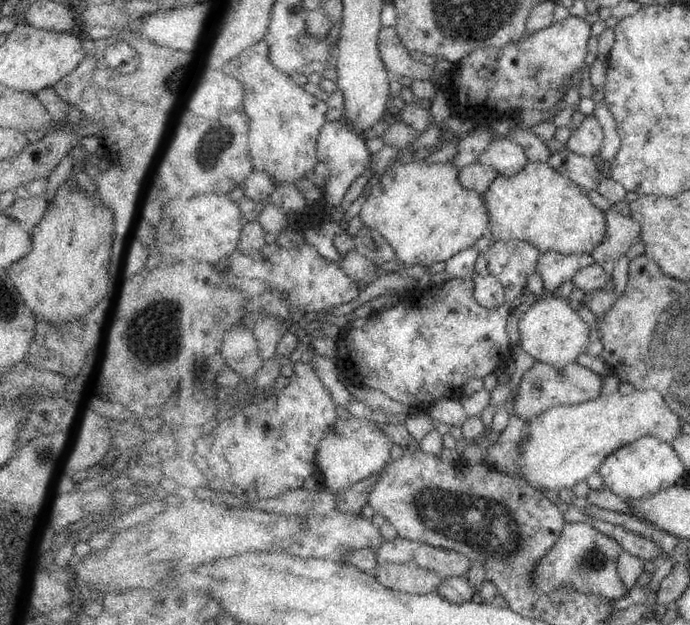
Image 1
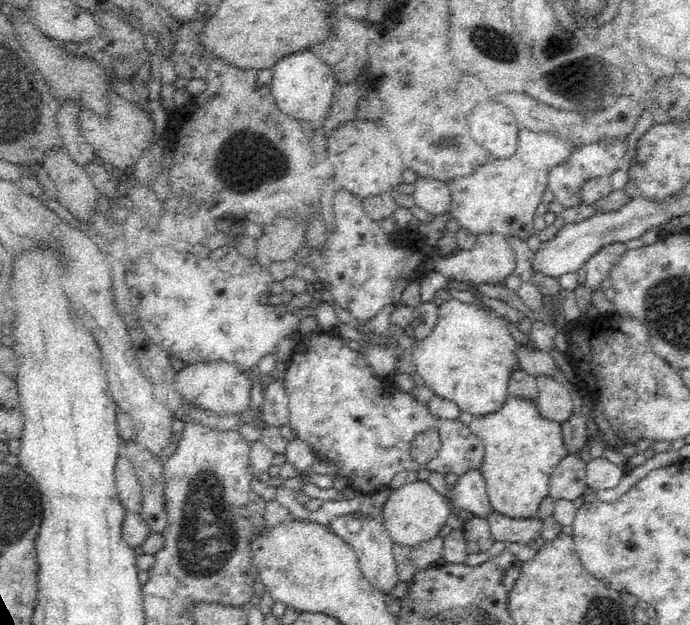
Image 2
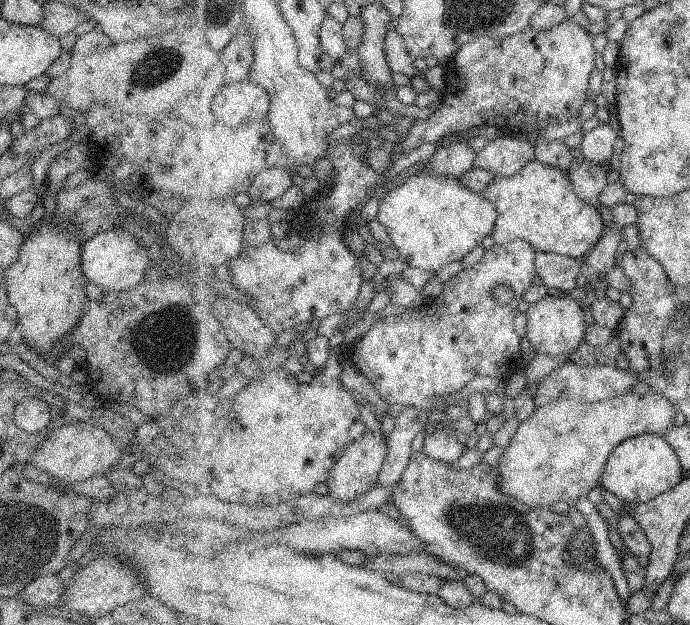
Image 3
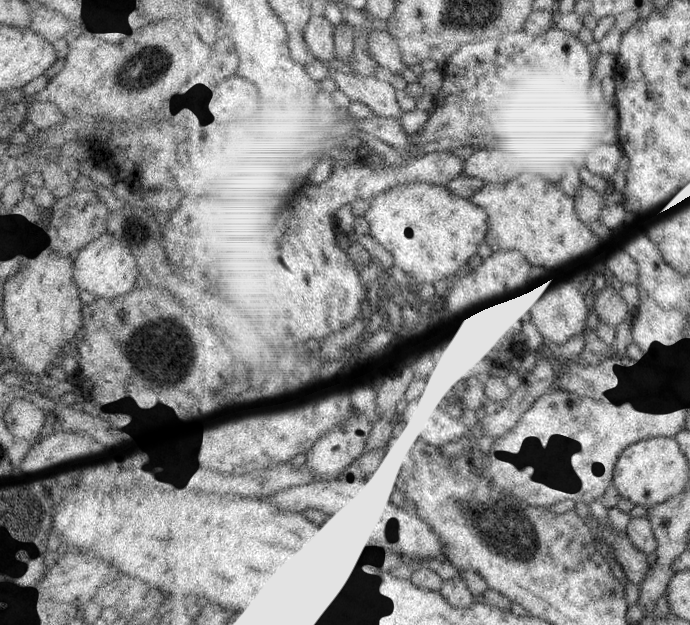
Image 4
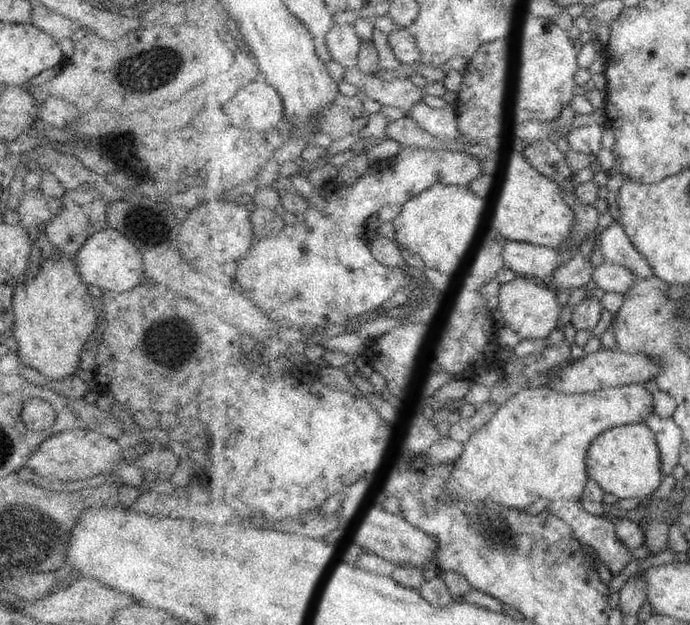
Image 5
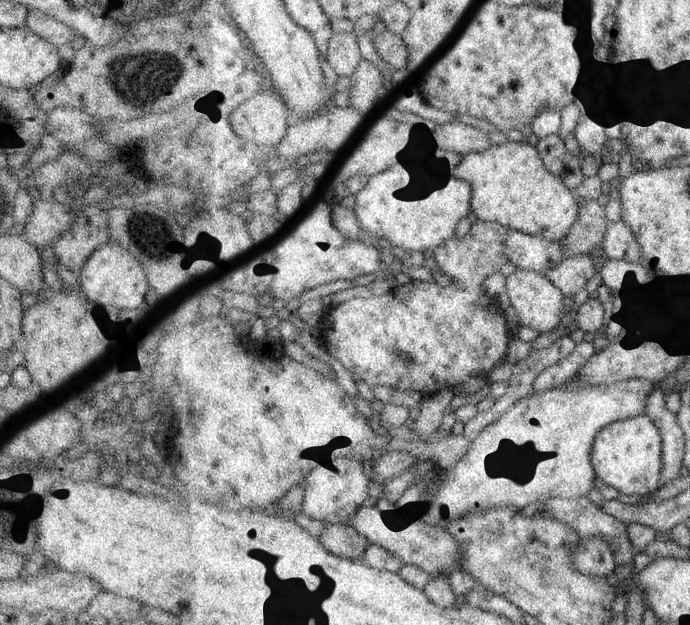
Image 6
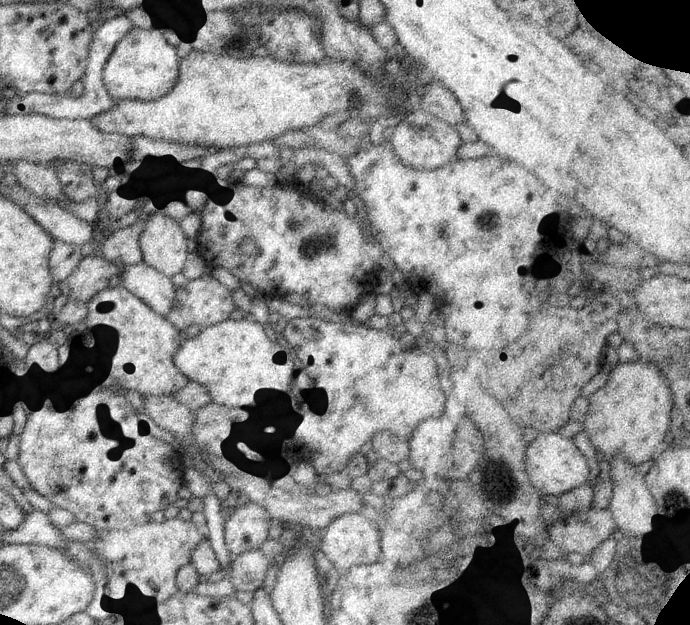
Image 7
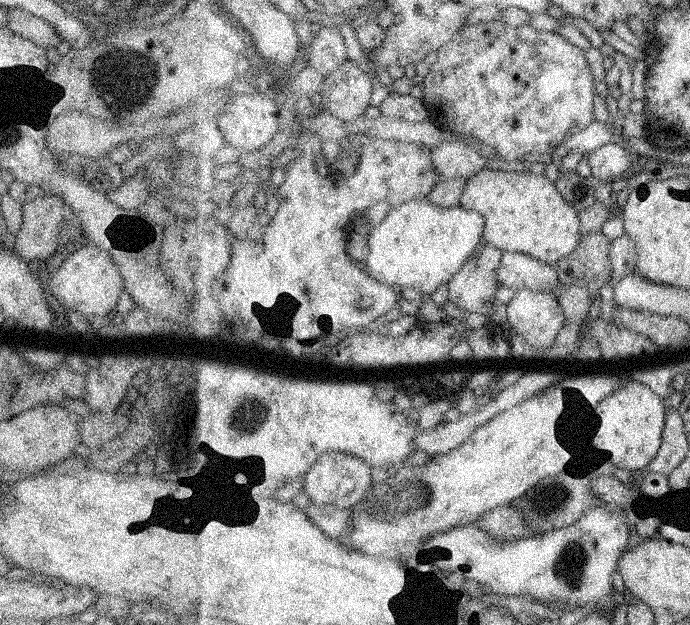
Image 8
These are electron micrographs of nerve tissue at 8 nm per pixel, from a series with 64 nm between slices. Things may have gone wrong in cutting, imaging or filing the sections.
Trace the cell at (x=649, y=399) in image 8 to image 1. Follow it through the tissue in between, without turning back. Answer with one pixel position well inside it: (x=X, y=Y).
(x=650, y=466)

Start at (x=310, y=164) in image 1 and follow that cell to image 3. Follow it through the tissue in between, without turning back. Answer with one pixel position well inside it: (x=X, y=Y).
(x=303, y=115)

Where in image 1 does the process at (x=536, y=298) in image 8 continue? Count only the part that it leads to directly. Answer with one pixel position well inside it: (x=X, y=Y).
(x=552, y=332)

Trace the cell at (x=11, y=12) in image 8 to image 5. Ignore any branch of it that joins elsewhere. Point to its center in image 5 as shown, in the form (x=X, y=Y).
(x=56, y=26)

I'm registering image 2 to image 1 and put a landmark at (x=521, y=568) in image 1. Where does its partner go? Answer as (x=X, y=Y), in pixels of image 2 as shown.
(x=184, y=582)

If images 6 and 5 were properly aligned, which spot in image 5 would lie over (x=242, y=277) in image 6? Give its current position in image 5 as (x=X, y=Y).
(x=277, y=301)

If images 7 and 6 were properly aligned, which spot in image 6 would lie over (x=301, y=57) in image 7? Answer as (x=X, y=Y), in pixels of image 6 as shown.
(x=481, y=522)

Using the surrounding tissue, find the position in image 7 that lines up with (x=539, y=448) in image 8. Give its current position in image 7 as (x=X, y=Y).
(x=229, y=92)

